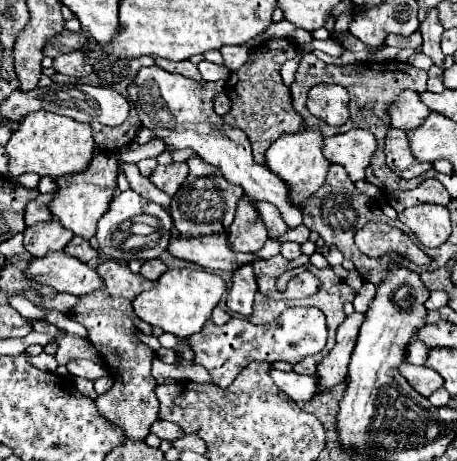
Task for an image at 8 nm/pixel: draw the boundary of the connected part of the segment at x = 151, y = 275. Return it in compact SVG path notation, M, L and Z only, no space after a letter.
M146 260L144 264L142 264L142 268L140 268L140 276L144 276L144 278L148 278L148 280L158 280L160 276L162 276L162 272L166 270L166 266L164 266L164 262L162 260Z

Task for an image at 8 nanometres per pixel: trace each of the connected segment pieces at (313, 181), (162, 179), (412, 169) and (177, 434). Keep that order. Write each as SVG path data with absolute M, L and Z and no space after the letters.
M302 128L296 134L278 138L266 152L266 166L286 182L286 186L290 188L290 202L294 206L306 202L324 184L330 162L322 154L322 140L324 138L318 128Z
M172 162L168 166L156 166L156 170L150 174L150 180L168 196L174 196L186 176L188 176L186 162Z
M390 128L390 132L386 132L386 152L384 154L386 154L386 166L394 170L400 178L410 180L430 170L428 162L418 162L412 156L404 130Z
M156 420L152 426L150 426L150 432L156 434L160 440L176 440L176 438L182 438L184 432L178 424L172 424L172 422L164 422L164 420Z

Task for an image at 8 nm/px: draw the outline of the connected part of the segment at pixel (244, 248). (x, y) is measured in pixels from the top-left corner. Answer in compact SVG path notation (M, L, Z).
M248 196L240 198L240 204L236 208L236 218L228 228L228 240L234 252L256 252L268 240L266 226L262 224L262 218L258 216Z

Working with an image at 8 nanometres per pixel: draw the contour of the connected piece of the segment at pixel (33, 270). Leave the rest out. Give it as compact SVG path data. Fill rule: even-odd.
M48 252L44 258L32 258L24 274L30 274L32 280L46 286L54 286L58 292L74 296L84 296L102 288L102 280L94 268L74 256L66 256L66 252Z

